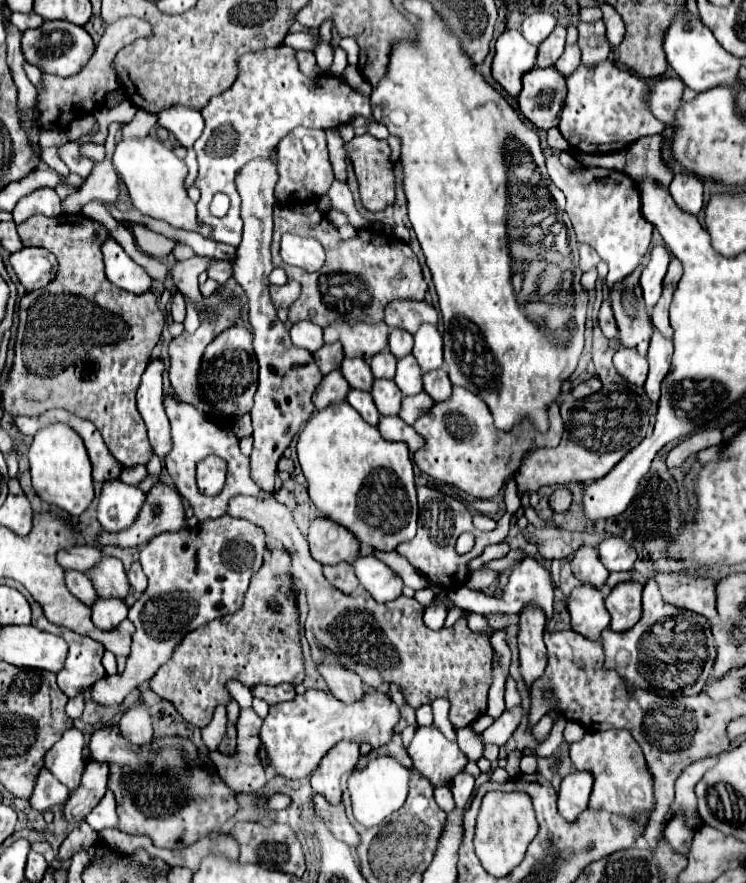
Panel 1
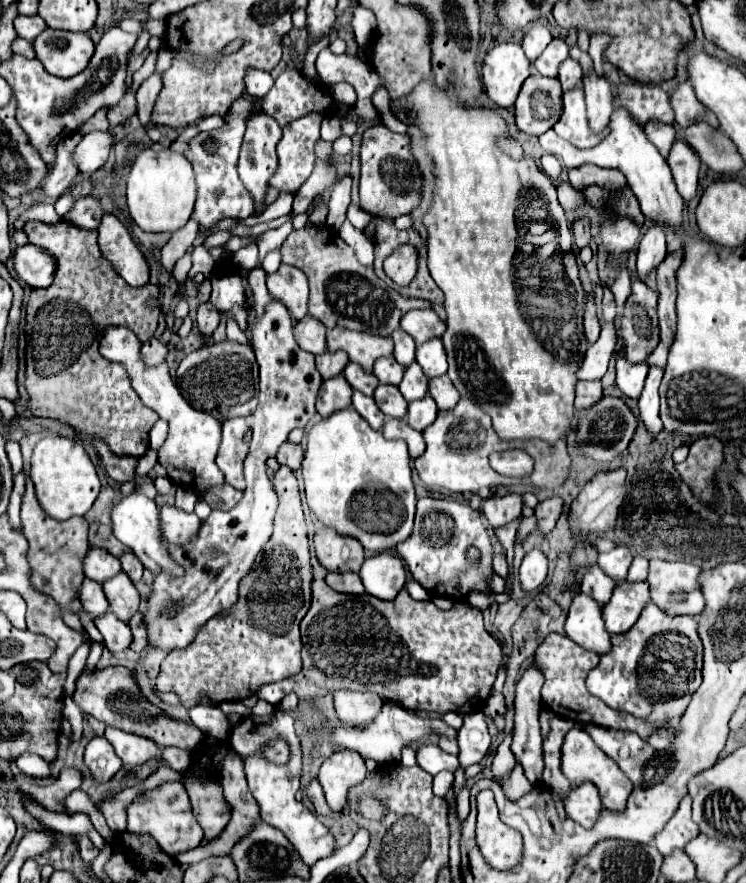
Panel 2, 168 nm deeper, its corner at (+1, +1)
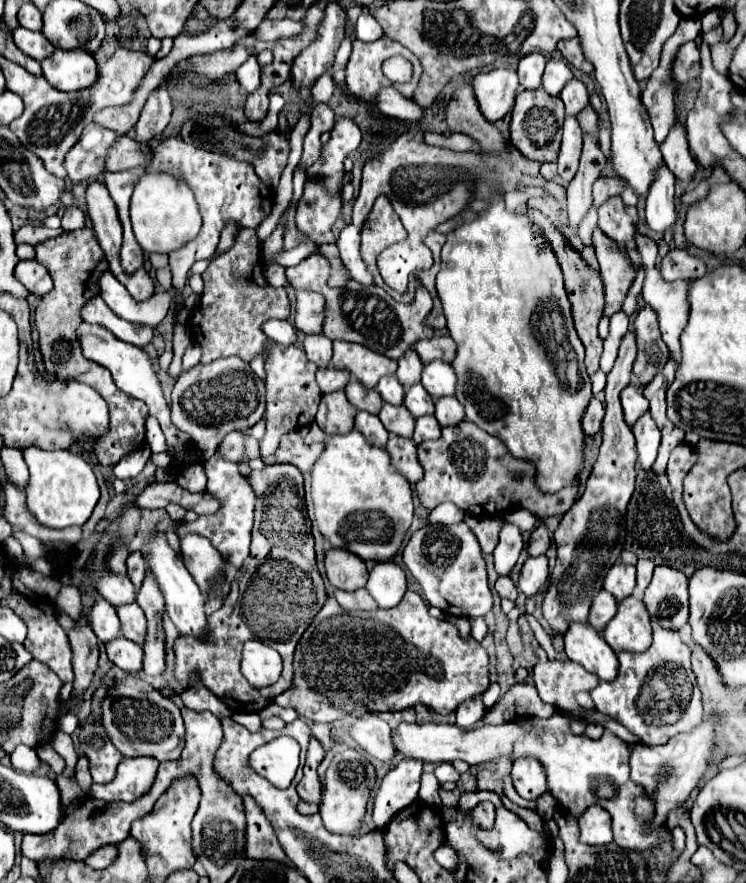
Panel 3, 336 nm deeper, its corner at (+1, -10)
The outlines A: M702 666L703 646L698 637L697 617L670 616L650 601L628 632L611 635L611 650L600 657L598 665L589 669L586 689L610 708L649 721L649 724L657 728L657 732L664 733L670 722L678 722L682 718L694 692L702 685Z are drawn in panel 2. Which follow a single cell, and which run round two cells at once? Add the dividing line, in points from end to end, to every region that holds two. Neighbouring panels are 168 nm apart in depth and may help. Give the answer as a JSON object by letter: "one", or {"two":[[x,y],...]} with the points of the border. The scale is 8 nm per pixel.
{"A":"one"}

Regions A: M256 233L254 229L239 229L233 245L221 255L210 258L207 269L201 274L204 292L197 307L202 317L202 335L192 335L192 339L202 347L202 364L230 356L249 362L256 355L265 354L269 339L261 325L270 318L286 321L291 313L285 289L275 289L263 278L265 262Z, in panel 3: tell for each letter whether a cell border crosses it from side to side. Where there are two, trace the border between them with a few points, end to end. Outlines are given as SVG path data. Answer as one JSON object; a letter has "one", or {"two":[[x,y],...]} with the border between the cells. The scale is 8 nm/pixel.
{"A":"one"}

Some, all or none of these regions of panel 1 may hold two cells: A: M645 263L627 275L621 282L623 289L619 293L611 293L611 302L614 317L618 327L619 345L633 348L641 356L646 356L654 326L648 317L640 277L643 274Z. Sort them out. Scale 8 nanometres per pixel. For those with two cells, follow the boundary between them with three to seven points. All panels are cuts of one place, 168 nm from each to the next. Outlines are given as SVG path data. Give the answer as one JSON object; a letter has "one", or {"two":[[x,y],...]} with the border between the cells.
{"A":"one"}

